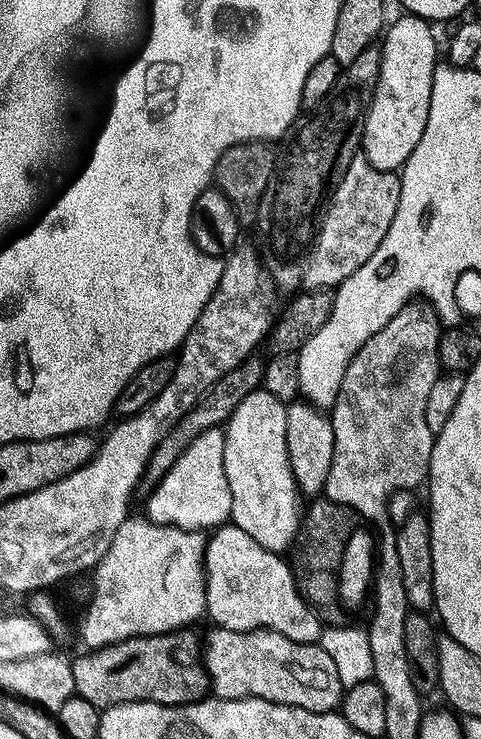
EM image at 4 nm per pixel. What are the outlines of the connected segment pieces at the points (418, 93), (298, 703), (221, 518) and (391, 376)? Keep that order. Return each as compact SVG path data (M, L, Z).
M400 14L396 21L387 25L382 36L380 48L380 76L376 79L376 92L372 96L372 104L368 108L368 117L364 120L364 138L362 155L378 170L396 172L403 169L404 164L414 154L414 146L418 146L418 138L422 138L422 130L426 130L426 118L430 114L430 94L432 79L438 67L436 61L436 40L432 37L433 25L427 20L411 14Z
M213 627L211 629L208 654L204 656L206 671L210 677L210 688L219 699L241 700L242 698L262 698L266 702L294 706L311 712L334 712L341 707L346 684L340 681L340 668L336 660L320 648L319 643L303 644L294 642L277 632L257 630L239 632Z
M220 428L206 430L170 466L148 500L147 519L153 524L167 524L189 530L215 530L232 515L230 486L224 465L224 433Z
M409 302L405 304L402 310L398 310L398 314L394 314L394 318L390 318L390 322L386 322L386 326L382 326L382 330L378 330L378 334L371 336L371 338L356 351L354 358L346 366L346 374L342 378L342 386L338 390L336 401L332 403L330 409L330 419L332 429L334 430L334 462L330 466L330 478L326 478L323 495L329 500L333 500L339 504L345 504L348 508L353 508L353 510L356 511L357 517L364 519L365 516L372 524L384 524L387 522L388 499L390 499L395 492L404 492L407 488L416 488L420 483L423 485L425 481L429 479L432 471L432 441L434 439L434 433L430 430L430 426L426 426L426 401L428 395L430 395L430 390L434 386L434 382L442 375L440 354L438 352L442 320L431 303L416 303L417 302Z

